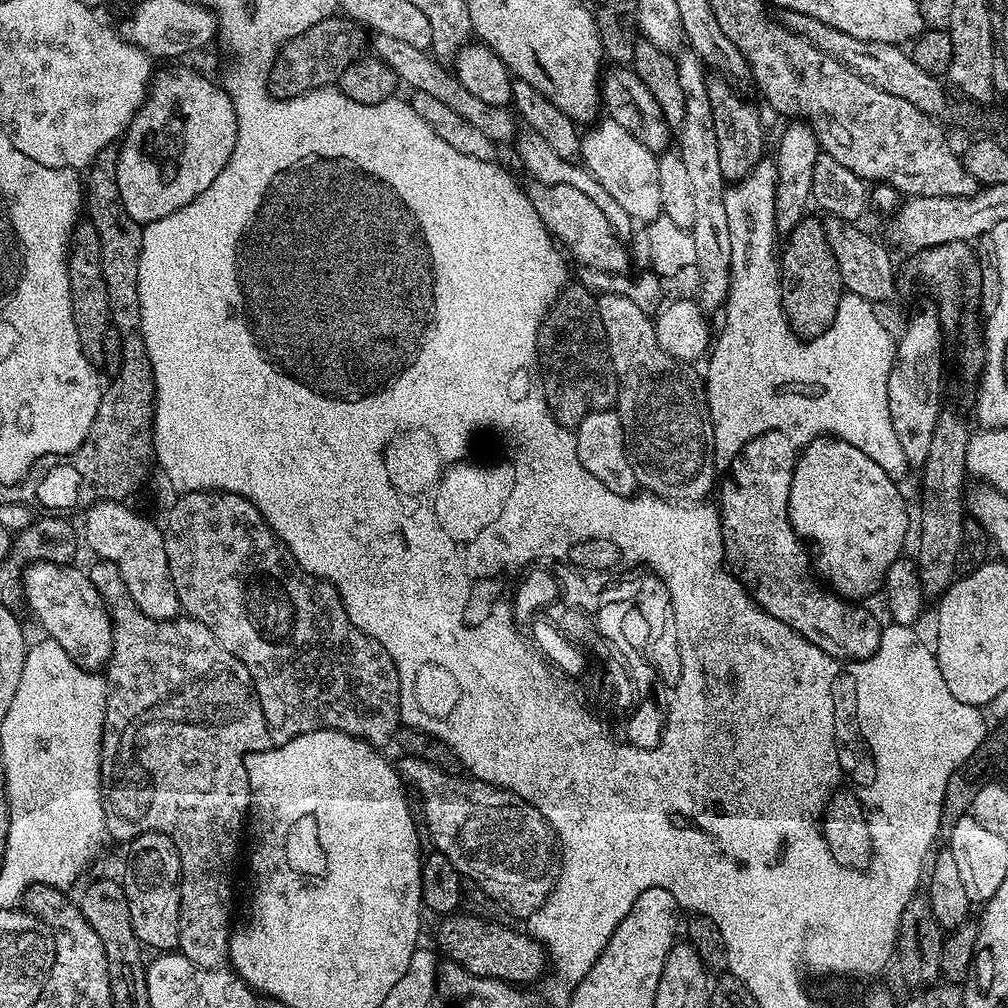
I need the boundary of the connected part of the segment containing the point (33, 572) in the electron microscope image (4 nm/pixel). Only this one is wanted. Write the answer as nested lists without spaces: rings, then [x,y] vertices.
[[[33,562],[24,569],[24,599],[26,608],[40,619],[47,639],[58,642],[78,666],[89,670],[105,667],[112,653],[112,619],[98,612],[102,598],[90,582],[87,571],[72,564]]]

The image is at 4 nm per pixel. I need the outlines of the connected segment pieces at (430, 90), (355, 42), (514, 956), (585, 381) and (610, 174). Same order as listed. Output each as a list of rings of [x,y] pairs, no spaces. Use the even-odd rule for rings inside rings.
[[[379,34],[371,37],[370,48],[376,51],[373,52],[375,59],[384,60],[386,66],[390,66],[390,70],[394,70],[397,81],[404,83],[405,80],[412,90],[430,94],[434,98],[438,98],[438,102],[446,102],[446,106],[450,106],[450,110],[462,114],[462,118],[469,120],[476,129],[482,130],[482,134],[486,134],[486,138],[490,138],[494,142],[501,142],[500,140],[508,140],[512,135],[513,139],[517,135],[518,127],[516,128],[516,122],[512,118],[513,113],[507,107],[495,108],[488,102],[482,102],[482,98],[474,98],[474,94],[470,94],[470,90],[466,90],[466,86],[462,86],[459,78],[449,69],[447,72],[434,57],[428,56],[432,54],[425,49],[410,46],[407,42],[401,42],[399,38],[390,38]]]
[[[343,14],[327,16],[322,22],[299,32],[291,40],[282,45],[276,61],[272,64],[272,73],[268,79],[268,87],[273,96],[287,98],[300,96],[315,88],[326,88],[335,85],[340,79],[342,70],[356,60],[361,59],[363,48],[366,48],[365,29],[355,20]]]
[[[448,914],[436,928],[436,944],[447,959],[461,964],[470,974],[489,976],[495,980],[504,980],[513,986],[532,986],[546,972],[546,953],[540,944],[527,931],[516,933],[504,924],[491,924],[480,916],[460,916]]]
[[[572,282],[561,292],[540,324],[540,333],[536,339],[536,358],[540,385],[548,408],[552,411],[554,419],[565,428],[575,429],[576,425],[582,422],[582,418],[586,418],[586,414],[607,412],[615,405],[618,394],[616,375],[608,344],[604,340],[604,327],[602,318],[598,314],[596,296],[590,289]]]
[[[607,118],[593,123],[581,135],[579,159],[588,173],[600,183],[602,190],[606,190],[606,194],[610,194],[610,198],[626,210],[633,222],[640,223],[641,220],[641,225],[647,226],[662,215],[662,185],[658,182],[657,153],[642,146],[630,130]]]

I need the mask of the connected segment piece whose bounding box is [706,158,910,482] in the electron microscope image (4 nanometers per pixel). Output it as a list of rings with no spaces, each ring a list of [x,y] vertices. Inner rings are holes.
[[[763,158],[756,163],[754,170],[750,170],[748,176],[735,181],[731,186],[724,189],[724,201],[726,202],[726,223],[730,226],[730,290],[728,291],[728,303],[722,309],[724,315],[724,325],[720,328],[720,337],[715,337],[710,348],[708,360],[708,376],[706,375],[706,391],[708,394],[708,409],[712,419],[712,429],[714,430],[714,454],[721,465],[731,465],[737,454],[744,449],[756,436],[761,436],[764,432],[781,432],[790,438],[790,442],[797,446],[803,446],[816,440],[819,436],[834,436],[837,440],[850,442],[850,446],[858,446],[866,458],[874,458],[882,470],[891,480],[903,481],[903,476],[910,472],[910,465],[906,462],[906,454],[902,454],[902,445],[898,442],[898,434],[894,432],[894,422],[890,420],[890,406],[888,405],[888,383],[890,382],[890,370],[892,363],[896,361],[896,340],[888,333],[886,325],[880,321],[877,305],[866,298],[848,292],[841,295],[840,305],[836,322],[818,338],[806,341],[800,339],[789,331],[785,331],[784,322],[777,312],[777,303],[774,298],[774,290],[778,278],[778,233],[776,231],[776,182],[778,180],[778,170],[776,161],[772,158]]]

